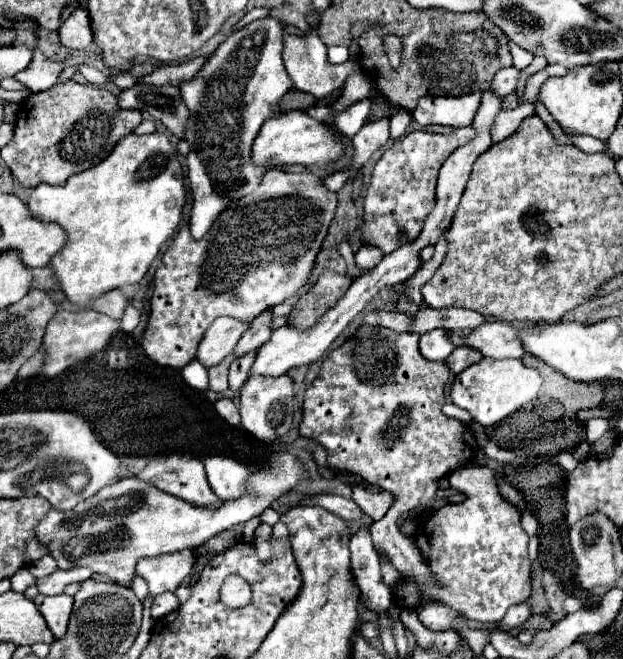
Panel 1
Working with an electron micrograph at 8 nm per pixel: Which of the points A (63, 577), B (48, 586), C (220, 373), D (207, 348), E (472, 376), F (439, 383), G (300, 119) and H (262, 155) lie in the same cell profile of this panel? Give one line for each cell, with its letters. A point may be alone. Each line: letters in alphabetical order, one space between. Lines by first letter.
A B
C
D
E
F
G H

